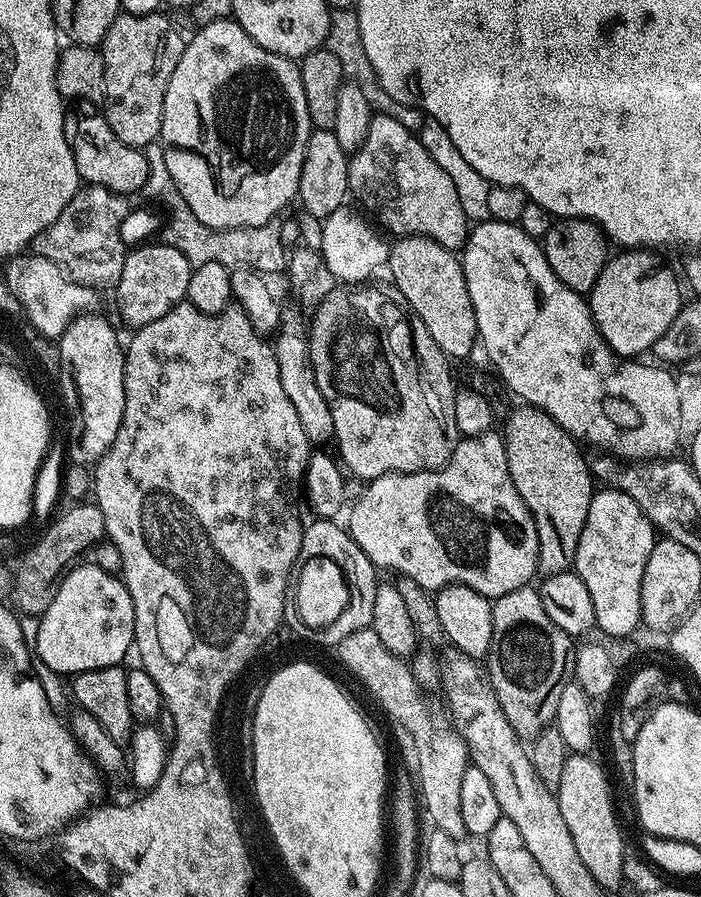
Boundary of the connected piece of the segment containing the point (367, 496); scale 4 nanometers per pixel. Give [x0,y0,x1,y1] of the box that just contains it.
[346,431,540,598]

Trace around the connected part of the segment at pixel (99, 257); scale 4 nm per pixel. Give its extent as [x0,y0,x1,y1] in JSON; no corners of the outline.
[31,187,130,290]

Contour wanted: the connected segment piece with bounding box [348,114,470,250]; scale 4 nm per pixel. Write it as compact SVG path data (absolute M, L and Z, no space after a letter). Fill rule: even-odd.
M373 115L366 142L349 159L348 186L351 195L357 196L369 209L364 208L393 232L393 237L425 236L453 250L463 249L468 243L470 222L462 214L454 182L426 154L419 135L394 118Z

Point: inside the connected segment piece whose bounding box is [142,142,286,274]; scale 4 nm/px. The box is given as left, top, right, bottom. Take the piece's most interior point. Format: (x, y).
(261, 249)

